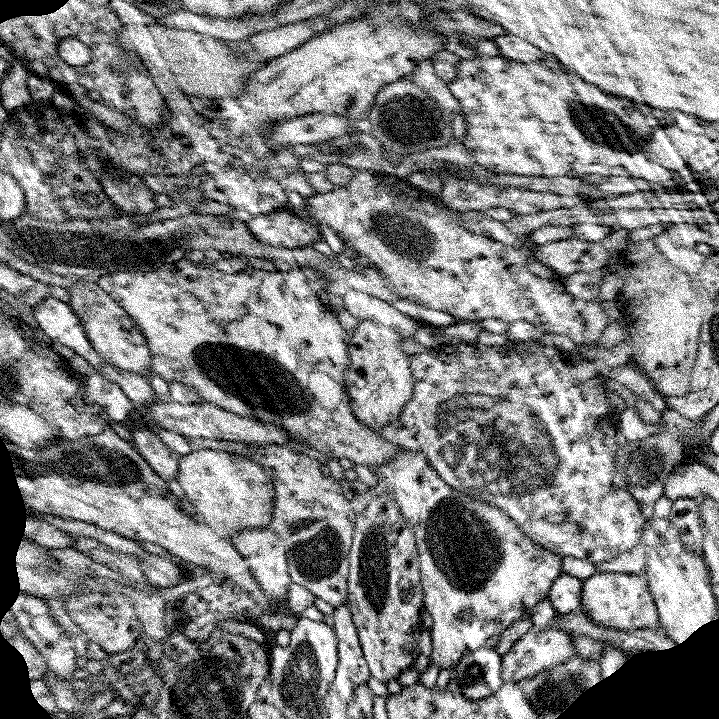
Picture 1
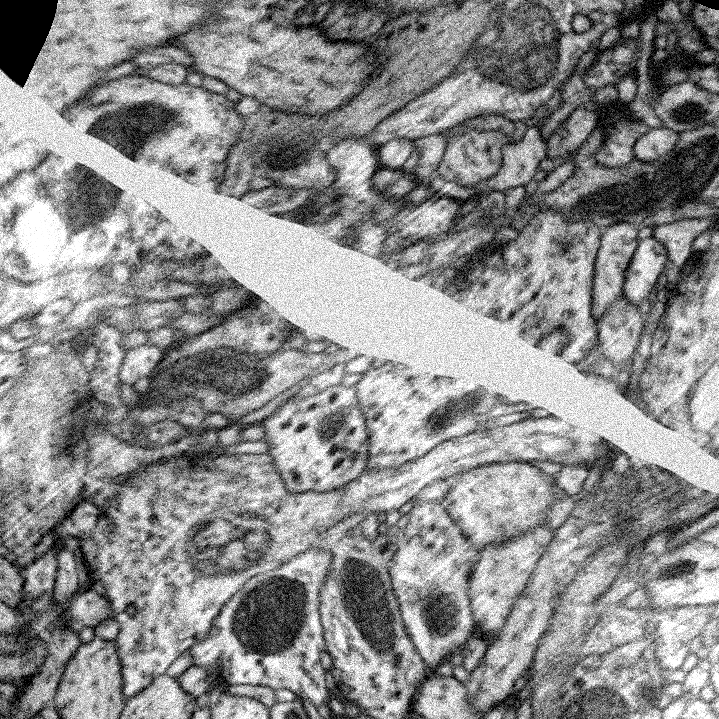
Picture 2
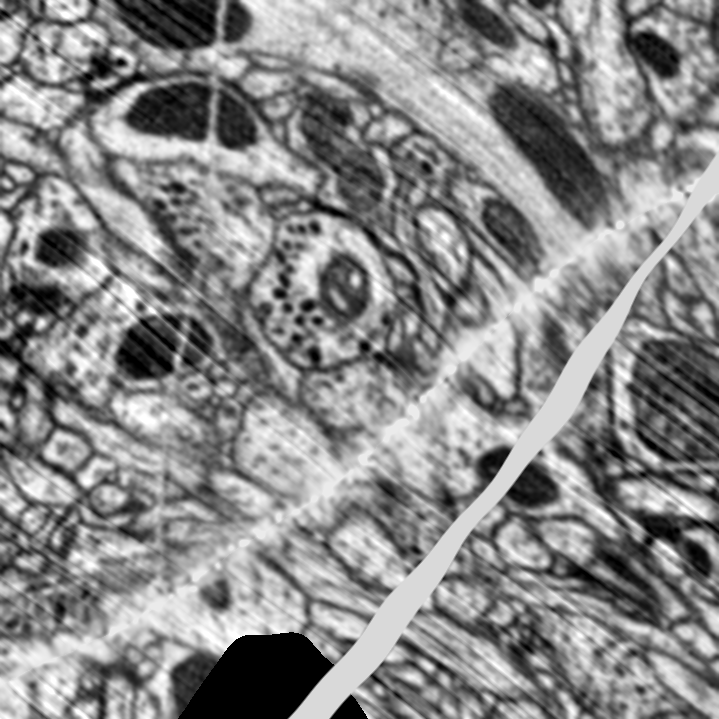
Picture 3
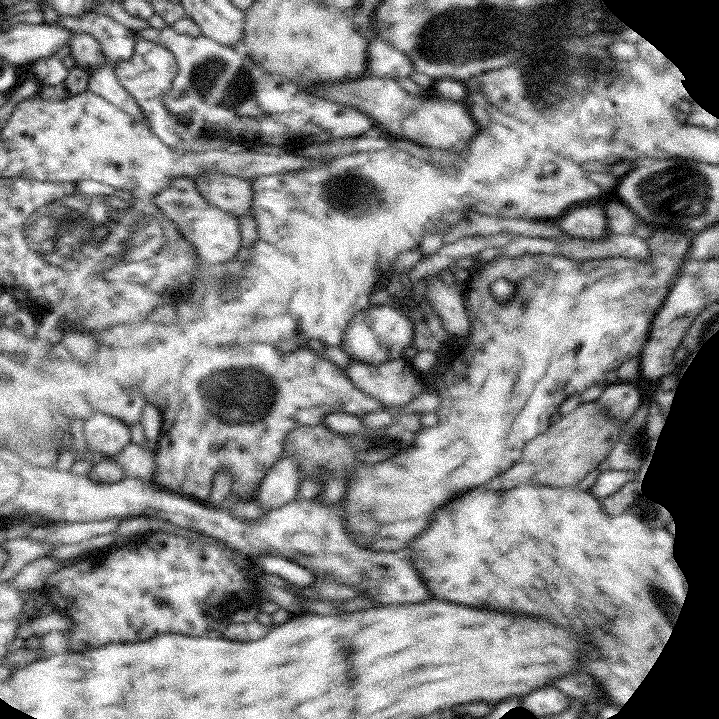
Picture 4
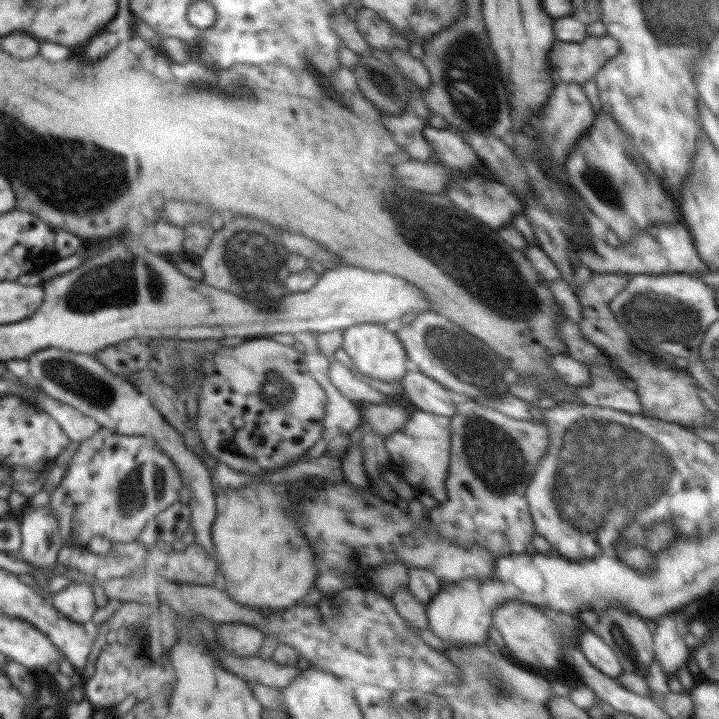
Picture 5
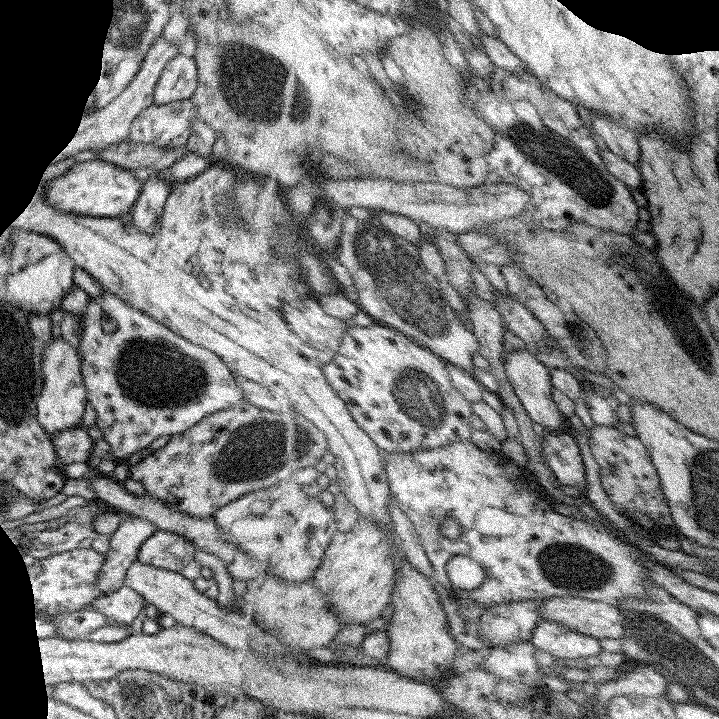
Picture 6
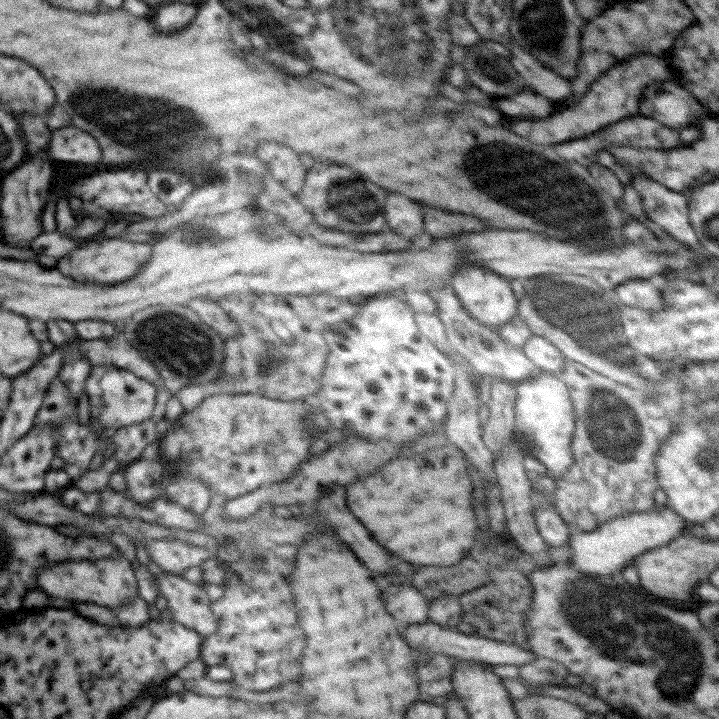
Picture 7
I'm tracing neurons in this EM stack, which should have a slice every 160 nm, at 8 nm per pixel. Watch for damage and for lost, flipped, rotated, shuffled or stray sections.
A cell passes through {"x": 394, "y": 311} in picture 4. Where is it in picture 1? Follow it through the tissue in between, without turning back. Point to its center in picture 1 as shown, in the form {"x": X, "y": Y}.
{"x": 281, "y": 228}

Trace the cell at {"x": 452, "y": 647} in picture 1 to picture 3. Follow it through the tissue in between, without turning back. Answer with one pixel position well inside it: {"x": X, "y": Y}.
{"x": 55, "y": 252}

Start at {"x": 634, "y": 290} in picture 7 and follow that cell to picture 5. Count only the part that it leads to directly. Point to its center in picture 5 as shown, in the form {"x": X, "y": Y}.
{"x": 573, "y": 372}

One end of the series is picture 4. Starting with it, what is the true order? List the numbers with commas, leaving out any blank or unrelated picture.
4, 1, 2, 6, 3, 5, 7

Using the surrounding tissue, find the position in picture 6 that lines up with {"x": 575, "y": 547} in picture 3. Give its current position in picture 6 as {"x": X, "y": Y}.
{"x": 629, "y": 625}

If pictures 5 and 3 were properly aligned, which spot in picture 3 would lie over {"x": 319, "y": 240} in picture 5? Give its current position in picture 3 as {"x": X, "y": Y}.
{"x": 391, "y": 102}

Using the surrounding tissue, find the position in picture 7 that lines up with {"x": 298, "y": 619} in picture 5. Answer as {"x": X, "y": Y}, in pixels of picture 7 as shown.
{"x": 446, "y": 588}

